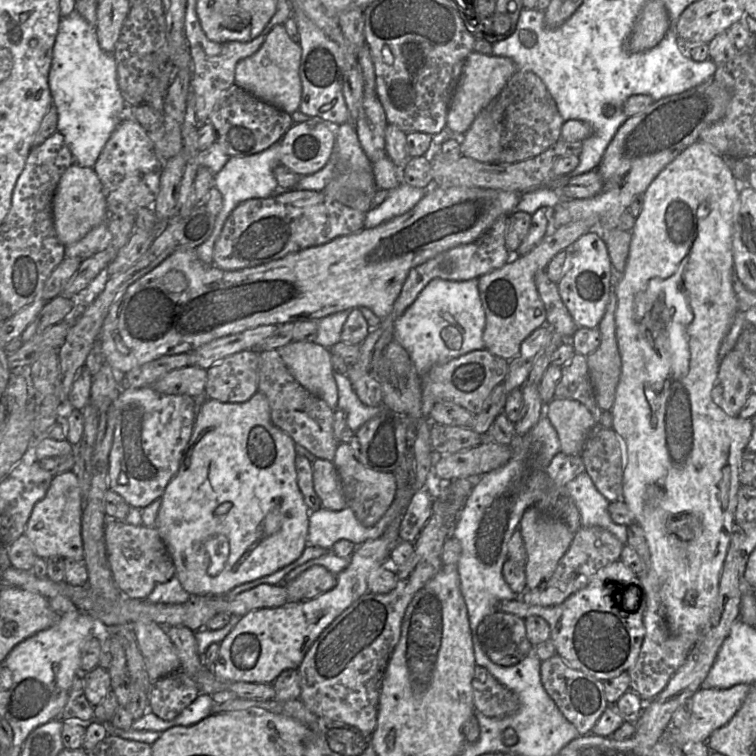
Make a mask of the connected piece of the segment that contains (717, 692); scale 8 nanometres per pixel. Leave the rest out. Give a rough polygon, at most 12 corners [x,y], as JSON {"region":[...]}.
{"region":[[750,684],[700,687],[691,717],[669,725],[670,743],[707,742],[742,706]]}

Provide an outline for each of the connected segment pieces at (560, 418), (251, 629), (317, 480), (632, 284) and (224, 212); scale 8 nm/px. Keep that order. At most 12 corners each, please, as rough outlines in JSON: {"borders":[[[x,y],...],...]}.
{"borders":[[[553,398],[544,414],[561,452],[580,456],[597,425],[576,400]],[[383,537],[356,546],[330,591],[253,610],[212,669],[273,684],[388,566]],[[316,459],[312,478],[323,508],[347,506],[331,461]],[[698,140],[614,286],[623,502],[676,638],[717,601],[751,419],[712,398],[740,184]],[[279,144],[249,156],[231,156],[214,175],[223,197],[209,238],[196,248],[213,264],[214,244],[242,202],[270,197]]]}

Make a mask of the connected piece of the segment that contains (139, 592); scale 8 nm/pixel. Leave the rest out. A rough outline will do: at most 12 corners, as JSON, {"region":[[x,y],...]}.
{"region":[[105,515],[114,582],[146,599],[175,576],[155,528]]}

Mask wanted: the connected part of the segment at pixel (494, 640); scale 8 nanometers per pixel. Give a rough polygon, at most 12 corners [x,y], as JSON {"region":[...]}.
{"region":[[496,611],[477,628],[489,659],[513,666],[535,649],[525,620]]}

